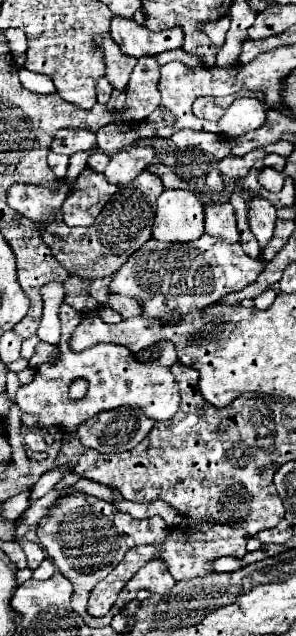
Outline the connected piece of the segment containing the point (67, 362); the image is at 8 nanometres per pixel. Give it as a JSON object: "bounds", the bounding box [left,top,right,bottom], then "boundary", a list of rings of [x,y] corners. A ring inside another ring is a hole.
{"bounds":[17,303,179,433],"boundary":[[[61,303],[59,305],[59,319],[61,319],[61,341],[59,341],[59,357],[43,363],[35,379],[29,385],[19,387],[17,391],[17,405],[21,411],[29,411],[39,415],[41,429],[49,429],[51,425],[59,427],[63,433],[75,433],[77,425],[81,425],[85,419],[91,419],[93,415],[117,409],[121,405],[141,407],[145,415],[151,415],[155,421],[171,419],[179,409],[179,389],[177,381],[171,375],[169,367],[153,365],[153,363],[141,363],[135,353],[131,353],[127,347],[115,345],[115,343],[99,343],[89,349],[83,349],[79,353],[69,349],[69,339],[75,333],[77,325],[81,323],[82,314],[75,311],[71,305]],[[75,379],[87,379],[89,389],[83,399],[71,399],[69,385]]]}

